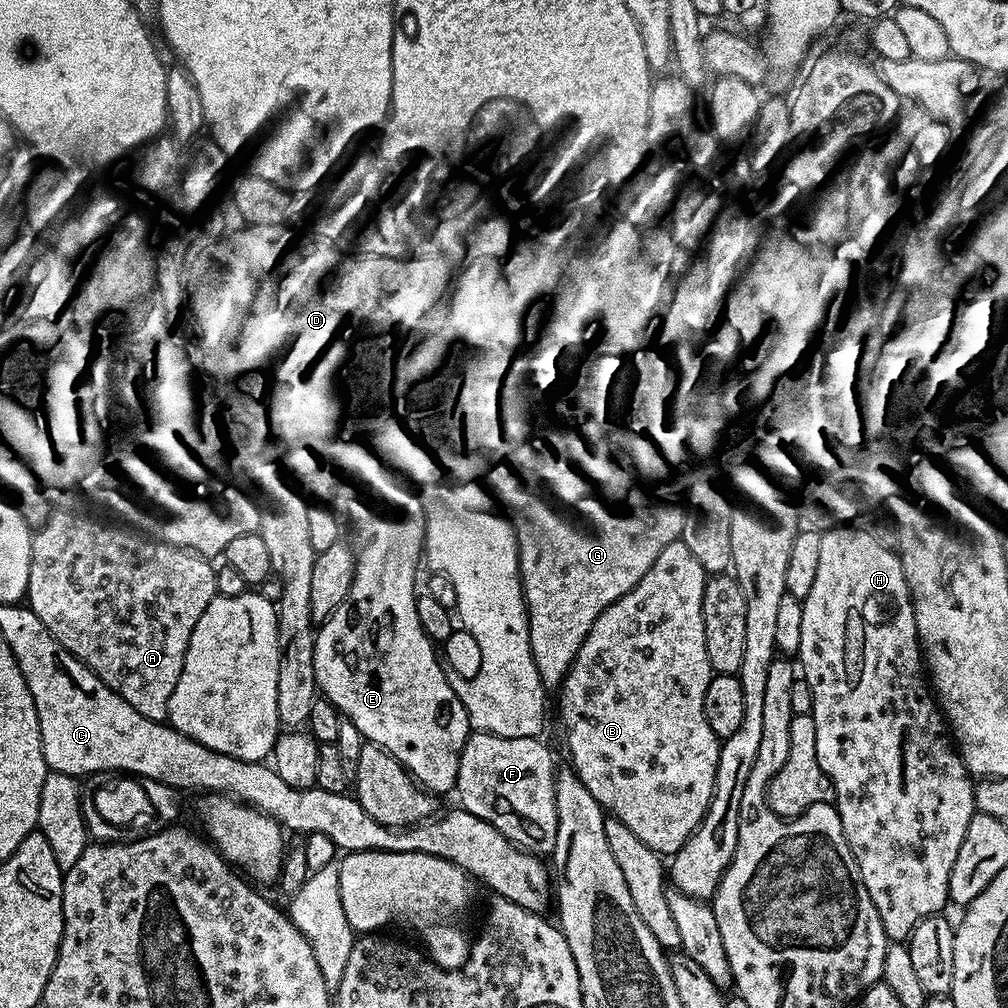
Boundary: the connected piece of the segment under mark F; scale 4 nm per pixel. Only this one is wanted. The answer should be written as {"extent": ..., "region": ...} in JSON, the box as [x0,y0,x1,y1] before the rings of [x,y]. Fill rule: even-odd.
{"extent":[455,731,558,858],"region":[[[473,731],[464,744],[458,762],[458,778],[455,795],[460,795],[459,807],[470,814],[490,822],[507,840],[522,850],[532,852],[541,858],[555,853],[558,838],[558,810],[556,809],[556,773],[558,764],[552,761],[552,752],[543,744],[543,739],[502,738],[498,734]]]}

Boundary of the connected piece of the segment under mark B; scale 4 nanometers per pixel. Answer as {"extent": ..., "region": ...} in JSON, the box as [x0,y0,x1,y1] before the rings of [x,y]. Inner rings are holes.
{"extent":[558,540,721,858],"region":[[[683,540],[670,542],[658,558],[654,558],[654,566],[639,580],[625,596],[618,598],[590,626],[590,634],[582,642],[566,678],[561,682],[558,695],[560,695],[560,724],[564,727],[564,744],[568,747],[570,767],[576,776],[594,794],[605,813],[611,814],[615,819],[622,821],[650,850],[660,853],[661,857],[671,858],[673,854],[694,834],[694,830],[702,822],[706,810],[710,806],[710,798],[714,790],[714,774],[718,770],[718,754],[720,753],[721,737],[710,730],[710,722],[706,722],[704,703],[706,702],[706,686],[710,686],[714,675],[710,666],[710,658],[706,654],[706,634],[704,633],[704,619],[702,618],[702,594],[706,573],[702,566],[698,566],[698,558],[690,554],[689,548]]]}

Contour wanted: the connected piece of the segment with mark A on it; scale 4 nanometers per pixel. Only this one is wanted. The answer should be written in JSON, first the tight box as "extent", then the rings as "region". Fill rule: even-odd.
{"extent":[26,510,218,721],"region":[[[53,510],[50,518],[46,518],[46,526],[35,529],[32,534],[32,545],[30,546],[30,582],[28,583],[28,595],[26,597],[27,607],[31,608],[34,614],[38,614],[38,622],[50,630],[50,634],[74,658],[78,658],[114,694],[126,698],[138,714],[142,714],[151,720],[163,721],[168,714],[168,703],[170,694],[174,694],[174,686],[178,686],[178,678],[182,674],[184,655],[190,646],[190,634],[194,634],[194,626],[198,626],[198,618],[202,618],[202,610],[210,606],[210,602],[218,595],[216,590],[216,568],[213,561],[207,556],[200,556],[197,552],[191,552],[188,548],[178,548],[173,544],[166,544],[163,540],[155,539],[139,530],[123,526],[119,528],[116,524],[103,524],[92,516],[83,516],[80,512],[60,512]]]}

